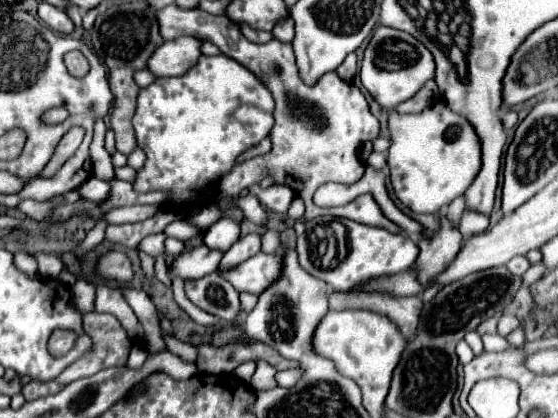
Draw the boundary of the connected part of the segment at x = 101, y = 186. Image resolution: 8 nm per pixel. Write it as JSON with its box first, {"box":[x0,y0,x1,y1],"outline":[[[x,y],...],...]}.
{"box":[79,175,111,205],"outline":[[[91,175],[91,179],[87,179],[87,183],[83,183],[83,187],[79,187],[79,193],[85,199],[95,201],[97,205],[109,199],[109,191],[111,191],[111,185],[107,181],[101,181],[101,179],[93,177],[93,175]]]}

